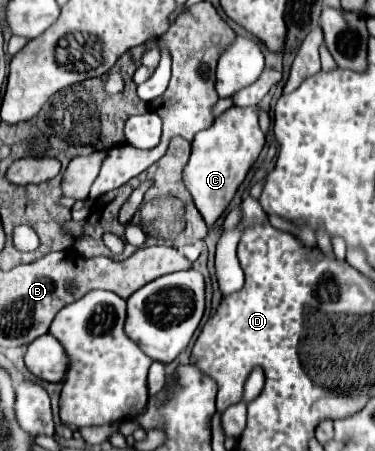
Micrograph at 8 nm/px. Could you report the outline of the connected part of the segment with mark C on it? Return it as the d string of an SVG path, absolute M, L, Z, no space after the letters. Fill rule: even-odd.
M233 106L225 110L213 122L213 126L201 130L195 136L191 158L183 170L183 182L191 192L193 202L209 228L215 226L215 222L227 210L237 188L241 186L247 172L259 158L263 146L265 146L265 134L261 132L257 122L257 106L251 108Z

